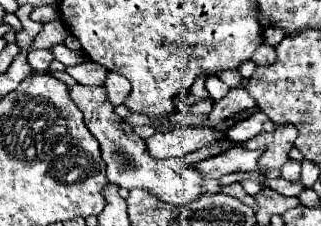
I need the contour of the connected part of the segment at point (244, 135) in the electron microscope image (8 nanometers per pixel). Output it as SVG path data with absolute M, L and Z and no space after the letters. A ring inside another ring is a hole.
M255 111L251 117L247 117L245 121L239 121L235 123L229 131L227 131L227 137L233 141L233 143L245 143L249 141L251 137L263 133L263 131L273 131L275 125L271 123L271 119L267 115L263 115L261 111Z

